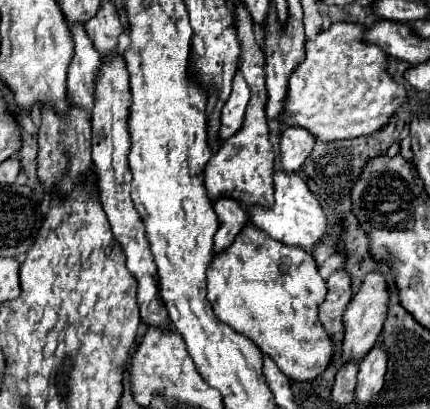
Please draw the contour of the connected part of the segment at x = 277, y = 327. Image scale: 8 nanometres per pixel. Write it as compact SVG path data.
M246 226L236 236L228 252L214 256L208 268L208 300L214 306L216 316L240 334L248 336L292 382L316 380L320 374L324 374L334 356L334 342L318 320L318 306L324 302L324 296L326 282L320 276L314 258L306 256L306 252L294 252L294 248L274 244L266 232L254 226Z

